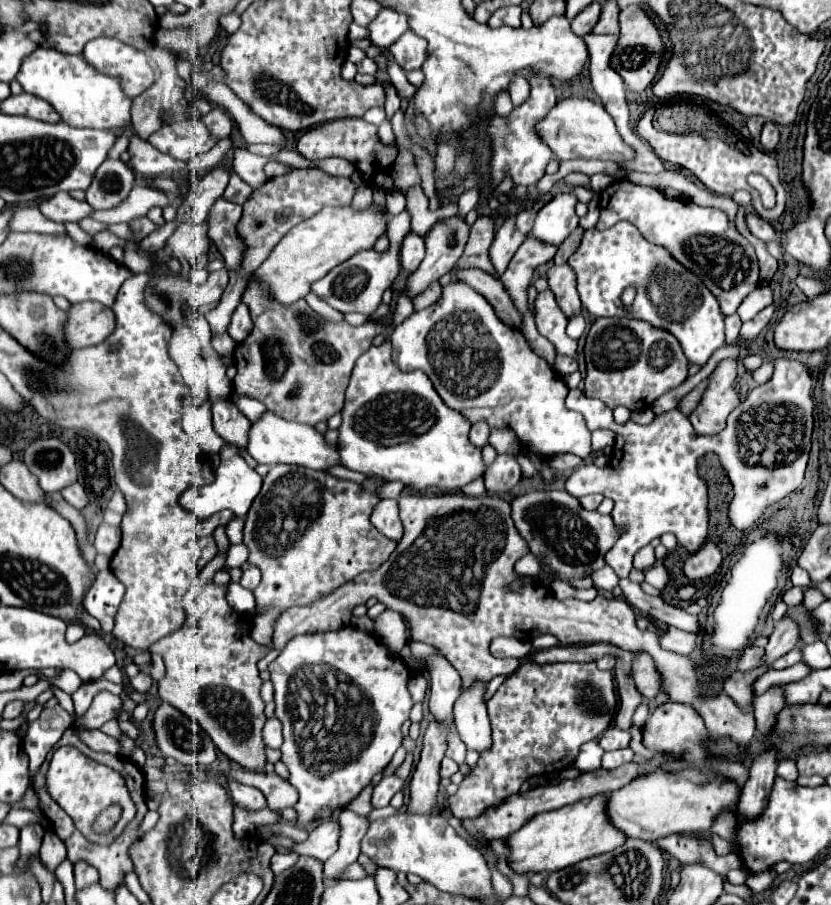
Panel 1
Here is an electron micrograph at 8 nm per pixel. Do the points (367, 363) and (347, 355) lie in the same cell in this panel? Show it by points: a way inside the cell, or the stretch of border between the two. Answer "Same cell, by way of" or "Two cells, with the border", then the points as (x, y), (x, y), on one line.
Two cells, with the border (342, 412), (345, 400), (345, 393), (353, 369), (355, 368), (355, 363), (357, 362), (357, 359), (361, 357), (363, 353), (366, 353), (373, 345)

